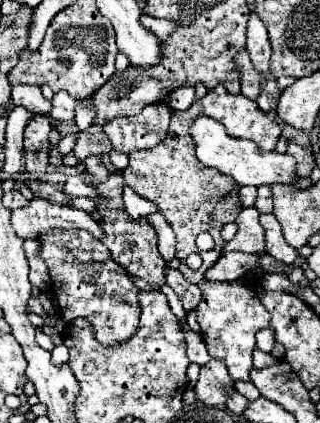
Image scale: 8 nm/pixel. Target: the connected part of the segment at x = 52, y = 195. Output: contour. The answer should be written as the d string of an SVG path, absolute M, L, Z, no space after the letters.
M54 127L50 131L50 145L52 145L52 151L50 151L50 165L46 169L46 175L44 177L34 177L30 173L22 173L18 179L24 181L34 197L40 197L40 199L46 199L50 203L56 203L56 205L70 205L72 199L64 193L64 185L66 185L66 177L58 171L58 167L62 167L62 153L58 151L58 143L60 143L62 135L58 133L58 129Z

